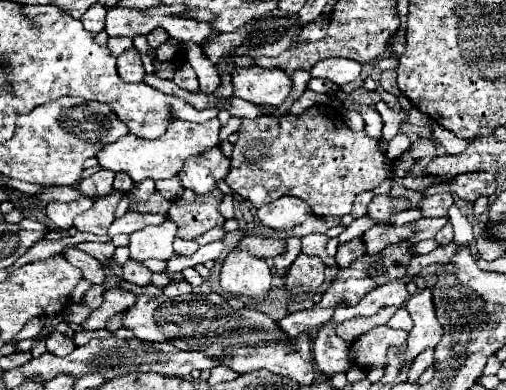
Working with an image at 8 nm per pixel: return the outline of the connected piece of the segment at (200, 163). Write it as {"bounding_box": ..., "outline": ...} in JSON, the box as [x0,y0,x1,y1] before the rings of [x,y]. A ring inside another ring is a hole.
{"bounding_box":[179,148,231,194],"outline":[[[221,148],[207,150],[197,158],[185,162],[179,178],[181,184],[197,194],[207,194],[217,188],[217,182],[223,180],[231,170],[231,158],[225,158]]]}

